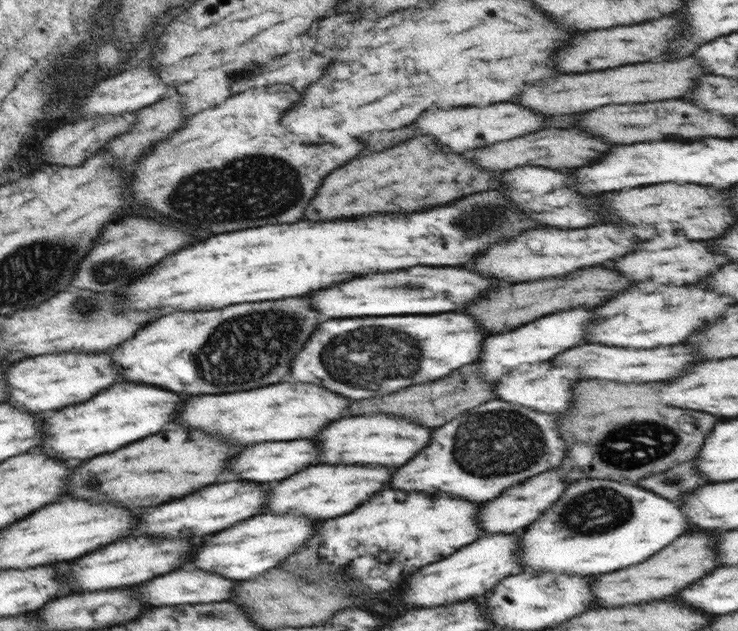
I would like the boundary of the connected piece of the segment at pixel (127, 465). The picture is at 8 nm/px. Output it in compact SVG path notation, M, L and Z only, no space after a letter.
M186 428L174 430L174 438L172 432L158 432L146 440L140 440L138 444L128 444L118 452L106 452L106 456L96 456L94 460L76 466L74 476L70 476L68 494L72 498L84 498L92 502L118 502L130 510L162 504L218 482L226 462L238 452L240 446L208 438L204 432L190 432L190 442Z

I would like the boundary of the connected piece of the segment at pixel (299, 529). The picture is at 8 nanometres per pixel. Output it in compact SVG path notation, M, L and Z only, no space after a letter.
M260 514L252 516L244 522L234 524L232 528L226 528L222 532L216 532L212 536L206 536L198 546L198 552L194 552L190 566L204 572L216 572L224 578L231 578L236 581L243 581L257 577L265 573L284 560L287 556L298 552L306 544L314 520L306 520L304 516L290 516L289 514Z

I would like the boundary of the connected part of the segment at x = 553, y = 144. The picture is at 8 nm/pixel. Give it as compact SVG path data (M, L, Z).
M548 128L548 130L540 130L528 136L520 136L508 142L498 142L498 144L490 144L484 148L478 148L478 152L474 152L472 160L486 168L486 170L512 170L516 166L544 166L544 168L578 168L582 164L588 164L590 160L598 160L598 156L602 156L602 152L608 152L614 144L606 144L604 140L594 140L594 136L580 132L576 128L570 130L556 130L556 128Z

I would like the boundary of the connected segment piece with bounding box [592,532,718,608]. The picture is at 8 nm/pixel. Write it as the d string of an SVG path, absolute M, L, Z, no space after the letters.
M694 532L690 536L680 536L674 540L674 544L668 544L662 548L662 552L656 552L650 556L650 562L636 564L632 568L624 568L618 572L604 574L602 578L596 578L592 582L592 592L594 592L594 602L604 608L612 606L624 606L624 604L640 604L640 602L650 602L650 600L660 600L666 596L676 594L678 590L686 588L688 584L700 580L708 572L712 572L716 564L714 556L714 536L704 534L704 532Z

